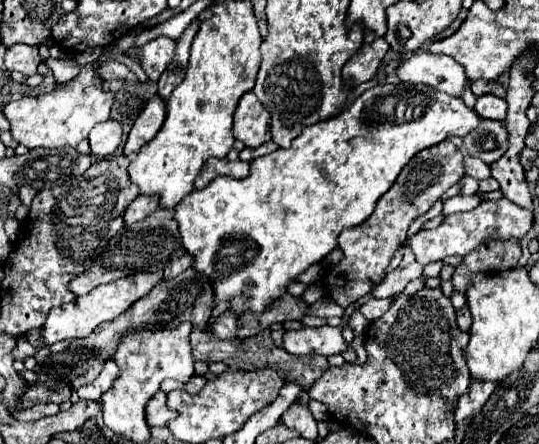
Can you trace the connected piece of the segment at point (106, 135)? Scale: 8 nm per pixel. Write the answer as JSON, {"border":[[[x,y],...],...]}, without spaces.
{"border":[[[106,120],[102,124],[96,124],[88,140],[90,140],[92,154],[100,158],[108,158],[122,142],[122,126],[116,120]]]}

